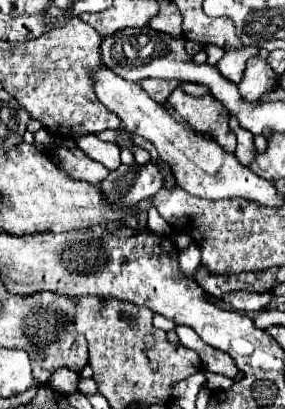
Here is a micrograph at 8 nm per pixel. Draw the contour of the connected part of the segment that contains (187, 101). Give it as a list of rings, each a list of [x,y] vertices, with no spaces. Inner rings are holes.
[[[177,87],[168,97],[168,105],[178,111],[178,115],[196,131],[210,133],[222,149],[230,153],[234,151],[236,135],[228,127],[230,115],[228,111],[224,111],[224,105],[220,101],[212,99],[210,93],[202,97],[193,97]]]

